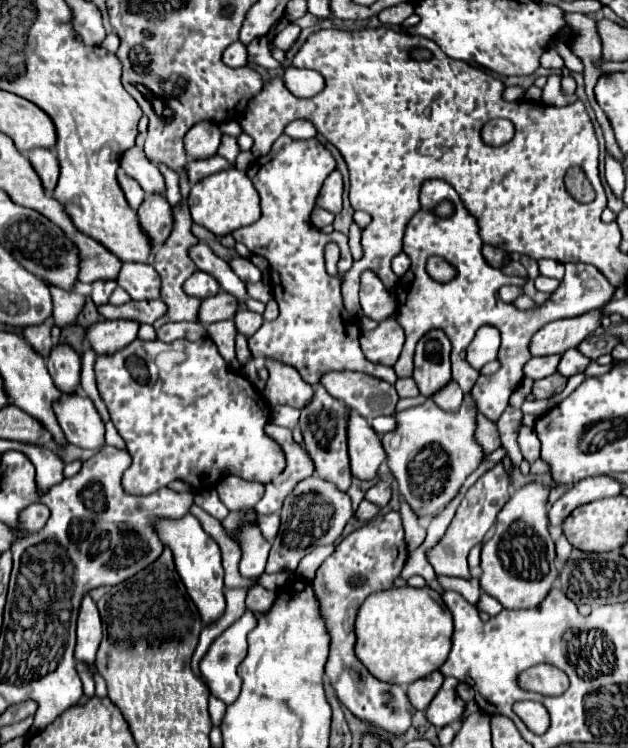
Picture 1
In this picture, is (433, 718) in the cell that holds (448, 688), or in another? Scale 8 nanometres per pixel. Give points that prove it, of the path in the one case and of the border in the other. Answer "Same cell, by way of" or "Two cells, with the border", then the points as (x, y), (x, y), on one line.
Same cell, by way of (436, 702)

